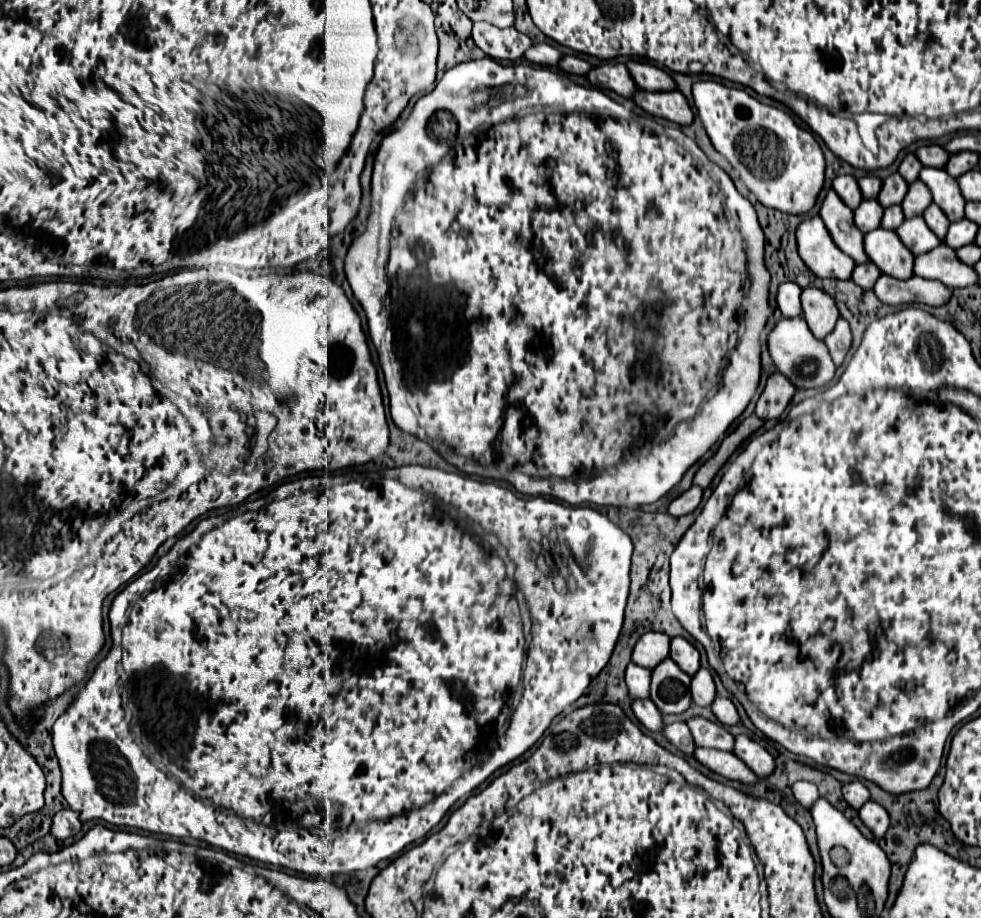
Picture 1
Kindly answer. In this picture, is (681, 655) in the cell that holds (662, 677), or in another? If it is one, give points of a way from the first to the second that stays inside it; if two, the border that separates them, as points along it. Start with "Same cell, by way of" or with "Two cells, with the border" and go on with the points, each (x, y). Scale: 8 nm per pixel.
Two cells, with the border (669, 658), (691, 678)

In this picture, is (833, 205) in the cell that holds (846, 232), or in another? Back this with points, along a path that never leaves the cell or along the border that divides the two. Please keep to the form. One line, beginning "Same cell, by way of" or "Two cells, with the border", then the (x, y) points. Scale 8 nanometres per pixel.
Same cell, by way of (842, 223)

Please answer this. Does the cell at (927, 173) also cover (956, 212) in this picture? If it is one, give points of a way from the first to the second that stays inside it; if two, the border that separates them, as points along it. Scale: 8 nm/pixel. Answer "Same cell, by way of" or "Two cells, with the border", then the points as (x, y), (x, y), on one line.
Same cell, by way of (957, 209)

